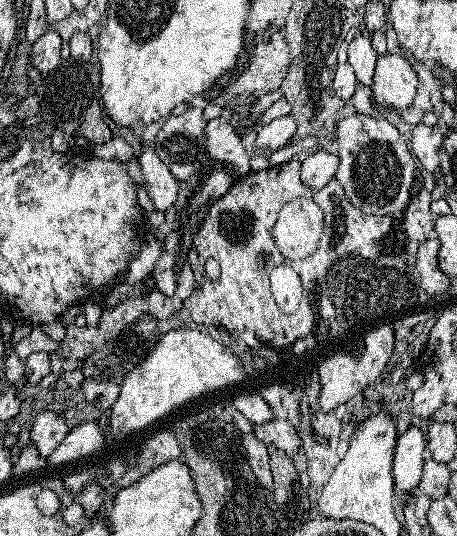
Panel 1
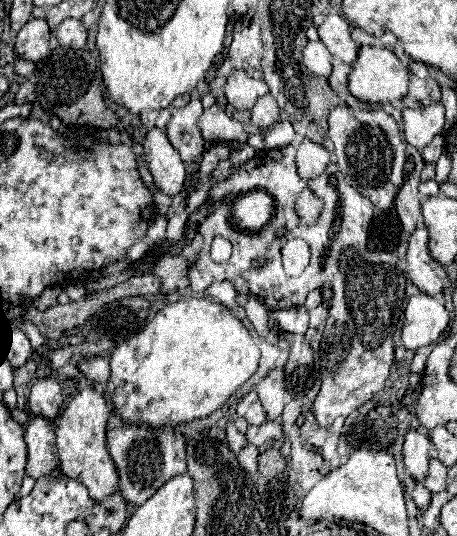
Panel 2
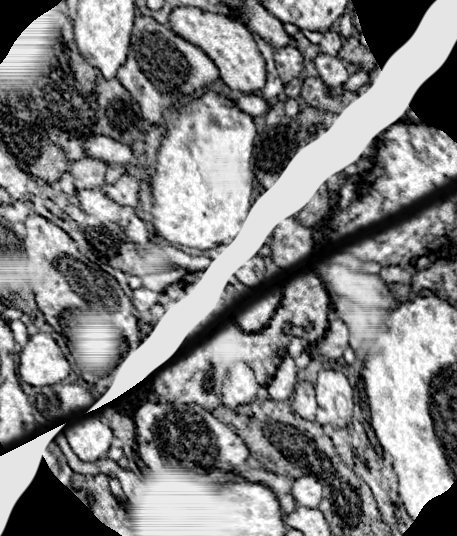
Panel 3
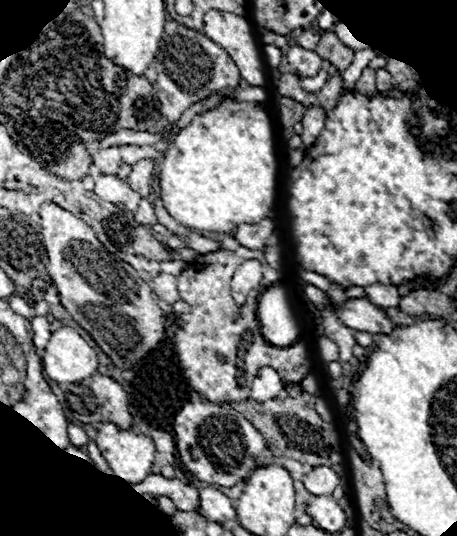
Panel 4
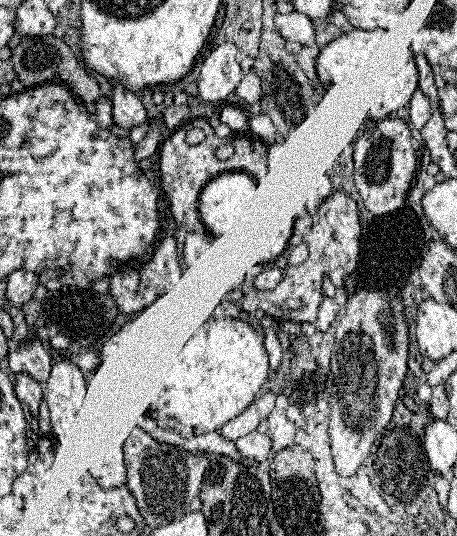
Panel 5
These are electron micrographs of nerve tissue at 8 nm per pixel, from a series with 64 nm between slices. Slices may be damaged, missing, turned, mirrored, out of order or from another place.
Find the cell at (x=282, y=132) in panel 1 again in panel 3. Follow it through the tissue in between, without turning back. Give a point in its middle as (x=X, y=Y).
(x=304, y=402)

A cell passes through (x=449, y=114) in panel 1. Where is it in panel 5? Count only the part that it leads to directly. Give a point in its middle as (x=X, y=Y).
(x=420, y=107)

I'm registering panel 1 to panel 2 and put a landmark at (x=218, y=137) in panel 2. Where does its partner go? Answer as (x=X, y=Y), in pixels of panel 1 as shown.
(x=212, y=150)

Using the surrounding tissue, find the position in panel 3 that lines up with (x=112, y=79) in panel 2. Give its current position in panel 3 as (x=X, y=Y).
(x=438, y=306)

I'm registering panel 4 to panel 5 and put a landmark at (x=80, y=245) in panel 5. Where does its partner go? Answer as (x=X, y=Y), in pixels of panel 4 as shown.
(x=303, y=184)

